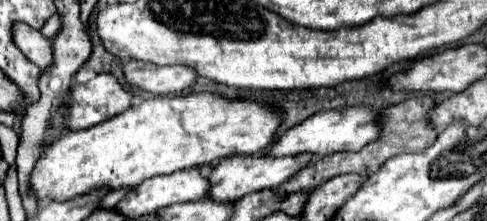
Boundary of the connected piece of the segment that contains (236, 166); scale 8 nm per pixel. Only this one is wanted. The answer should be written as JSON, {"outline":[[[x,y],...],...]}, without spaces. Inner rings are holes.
{"outline":[[[302,153],[300,157],[272,157],[272,155],[240,155],[222,159],[214,171],[210,173],[210,197],[216,201],[238,201],[248,193],[256,193],[262,189],[276,189],[290,177],[294,177],[302,167],[310,163],[312,157]]]}

